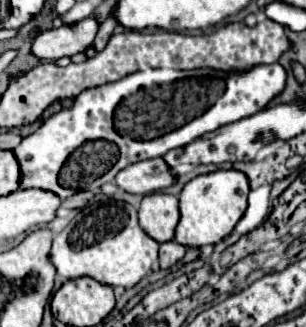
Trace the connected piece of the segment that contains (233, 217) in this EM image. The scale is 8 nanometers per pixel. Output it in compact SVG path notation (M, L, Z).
M216 170L196 176L180 192L180 222L176 226L176 242L184 246L216 244L228 236L246 210L248 178L238 170Z

